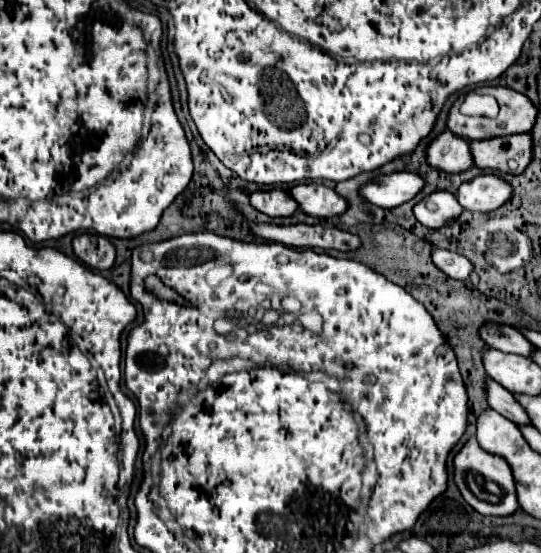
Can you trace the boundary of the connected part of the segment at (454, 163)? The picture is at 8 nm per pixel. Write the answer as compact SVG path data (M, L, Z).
M448 130L438 134L426 146L426 162L432 168L454 174L472 168L472 156L468 150L468 140L460 136L452 136Z

